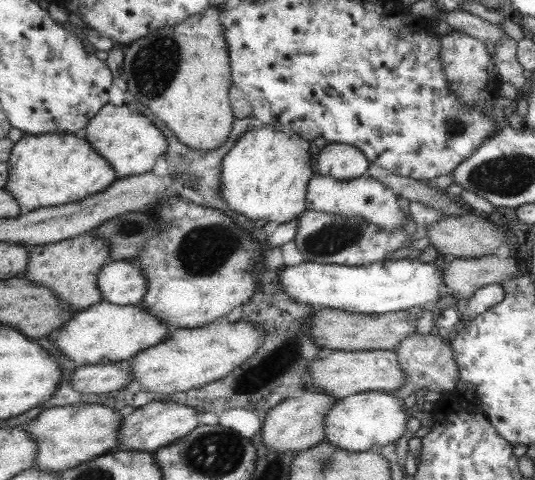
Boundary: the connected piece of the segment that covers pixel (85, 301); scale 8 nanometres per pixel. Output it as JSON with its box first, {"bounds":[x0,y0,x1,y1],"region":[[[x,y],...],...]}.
{"bounds":[22,232,110,314],"region":[[[90,232],[60,242],[30,247],[22,278],[48,287],[58,300],[68,303],[68,309],[74,314],[102,301],[96,276],[108,261],[108,248],[110,243]]]}

